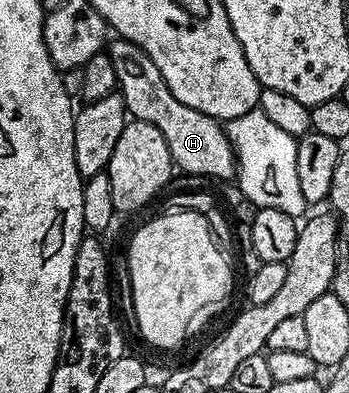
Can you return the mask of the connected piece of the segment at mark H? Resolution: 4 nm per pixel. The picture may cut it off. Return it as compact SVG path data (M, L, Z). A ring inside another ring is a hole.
M113 39L108 42L107 52L111 63L115 65L117 89L125 104L126 114L132 120L151 123L151 127L159 130L159 135L167 139L167 151L171 151L171 159L178 170L185 173L202 173L205 177L218 177L225 181L237 172L237 154L233 151L222 122L195 111L195 107L187 107L187 103L179 103L175 95L171 95L171 87L163 83L163 75L159 75L159 67L151 63L151 55L147 55L135 43Z

